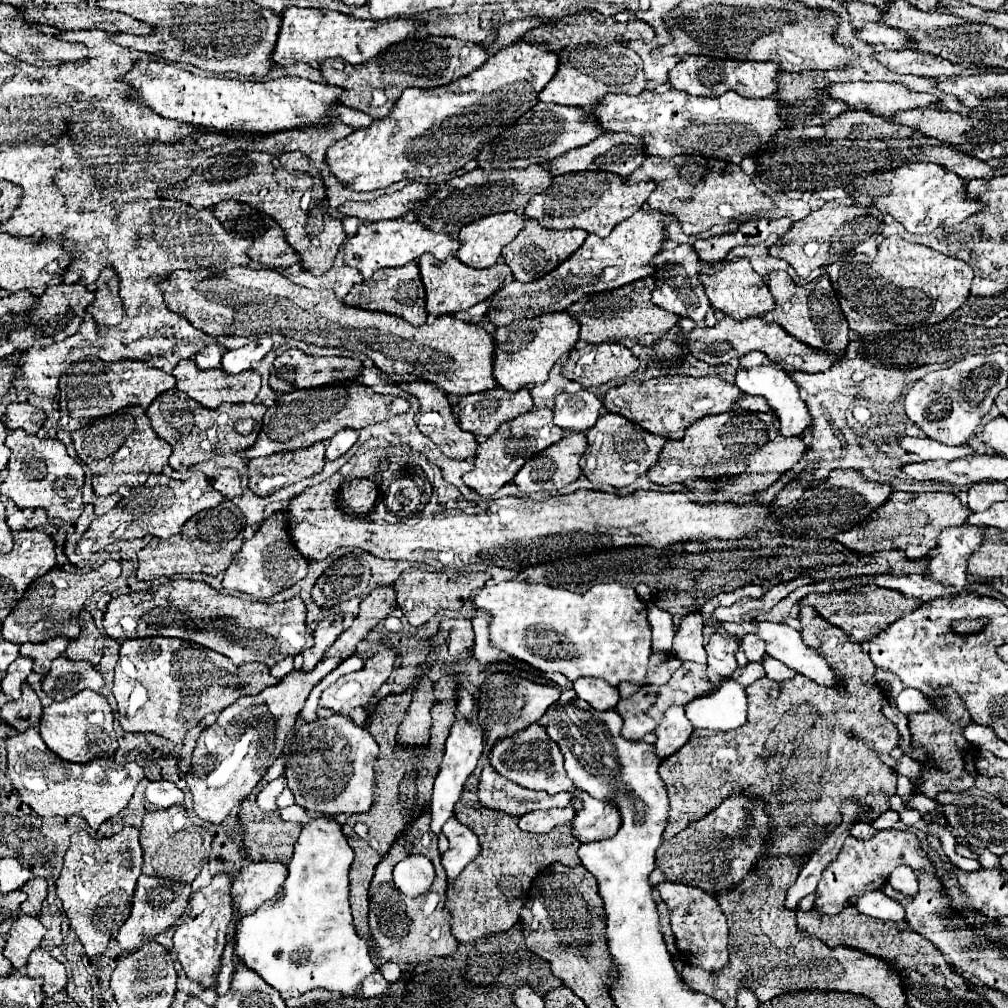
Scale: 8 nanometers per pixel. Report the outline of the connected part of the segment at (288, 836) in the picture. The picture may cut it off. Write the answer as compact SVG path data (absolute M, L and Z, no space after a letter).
M240 812L238 818L240 818L240 830L242 830L244 858L248 858L250 862L258 862L262 858L268 862L284 862L284 864L290 862L294 842L302 830L300 824L284 822L278 812Z

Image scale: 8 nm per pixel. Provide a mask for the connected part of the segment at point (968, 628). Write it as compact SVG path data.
M960 620L960 622L954 622L954 632L962 634L962 636L978 634L984 628L984 624L986 624L986 620Z

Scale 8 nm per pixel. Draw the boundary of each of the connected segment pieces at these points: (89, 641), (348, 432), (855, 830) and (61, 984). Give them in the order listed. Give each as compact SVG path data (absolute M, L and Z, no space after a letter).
M82 610L78 620L80 620L82 632L78 638L70 640L64 654L70 660L88 660L92 664L98 664L102 658L102 650L104 650L104 636L98 632L90 612Z
M342 428L342 432L334 434L326 442L326 458L328 460L336 460L344 452L348 452L356 440L358 440L358 432L354 432L352 428Z
M856 822L854 826L852 826L852 836L856 836L856 838L870 838L872 834L874 834L876 830L870 826L870 824L866 824L866 822Z
M36 948L28 960L28 976L42 976L44 978L44 994L54 996L66 990L66 968L58 962L50 952L44 948Z

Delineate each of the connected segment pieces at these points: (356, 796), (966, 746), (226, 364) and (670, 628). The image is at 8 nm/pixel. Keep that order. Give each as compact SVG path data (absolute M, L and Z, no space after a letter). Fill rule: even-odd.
M332 714L310 724L302 724L292 740L286 762L286 784L294 792L296 804L318 814L362 814L374 804L374 762L378 744L374 736L356 726L348 716Z
M942 690L942 694L946 694L940 700L940 708L944 714L928 712L928 714L910 714L908 716L908 726L912 732L914 744L922 744L922 748L926 748L926 752L930 752L930 758L934 758L934 764L922 764L922 780L918 780L918 788L914 788L914 784L912 784L914 794L922 794L928 798L936 798L942 792L960 794L960 792L968 790L976 778L974 760L976 760L978 750L970 742L966 742L966 738L962 736L962 726L966 726L970 722L970 714L962 706L962 702L958 700L954 690Z
M266 334L258 340L252 340L250 344L236 348L236 350L228 350L222 358L222 370L228 374L238 374L244 370L254 368L272 348L272 338Z
M648 604L648 622L652 628L652 650L654 652L670 652L672 640L676 636L676 626L672 622L672 614L668 610L660 610L654 604Z

